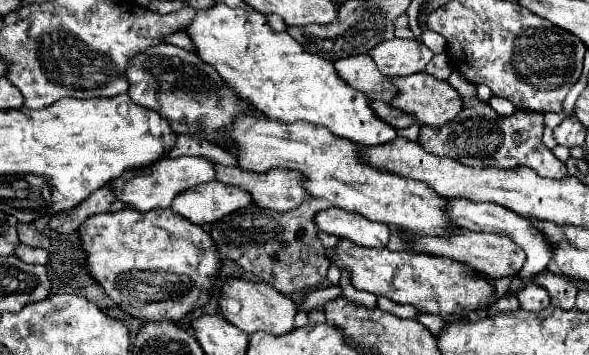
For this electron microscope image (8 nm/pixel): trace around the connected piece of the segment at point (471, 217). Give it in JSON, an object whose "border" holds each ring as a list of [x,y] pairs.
{"border":[[[449,198],[449,202],[447,202],[447,214],[451,216],[451,222],[459,224],[461,228],[467,228],[467,230],[473,230],[473,232],[499,234],[499,236],[507,236],[513,242],[517,242],[525,250],[525,254],[527,254],[527,262],[523,264],[523,270],[519,272],[519,278],[523,282],[527,282],[529,276],[535,276],[541,270],[545,270],[545,266],[553,258],[553,250],[551,250],[551,244],[547,242],[547,238],[527,218],[523,218],[523,216],[507,210],[505,206],[499,206],[495,202],[471,202],[471,200]]]}

